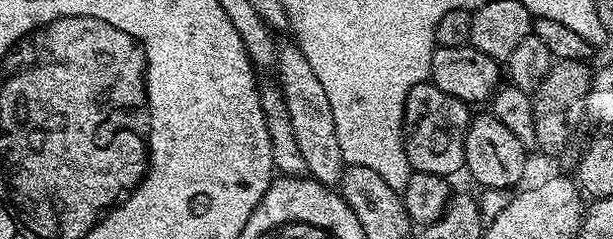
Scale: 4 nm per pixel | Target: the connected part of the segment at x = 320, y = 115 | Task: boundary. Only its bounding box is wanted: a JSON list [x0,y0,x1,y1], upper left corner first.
[276,43,345,186]

